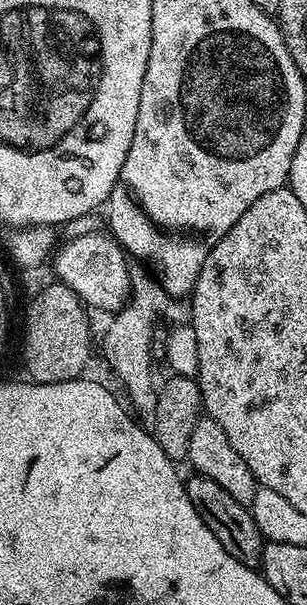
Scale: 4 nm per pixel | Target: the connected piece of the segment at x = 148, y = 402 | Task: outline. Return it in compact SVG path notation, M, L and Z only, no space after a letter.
M140 264L130 269L130 296L121 310L113 315L114 320L104 334L102 340L102 356L107 364L114 370L119 380L124 384L132 402L132 404L130 403L131 411L138 424L152 432L156 426L156 400L158 399L158 382L154 380L152 362L150 360L154 330L160 316L164 315L166 312L176 310L178 311L178 320L182 322L187 321L190 317L190 308L185 301L176 299L170 294L148 270L146 272L144 269L146 268Z

